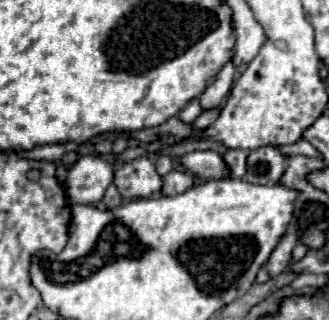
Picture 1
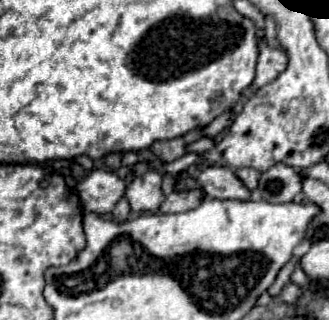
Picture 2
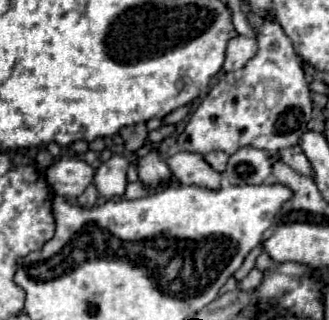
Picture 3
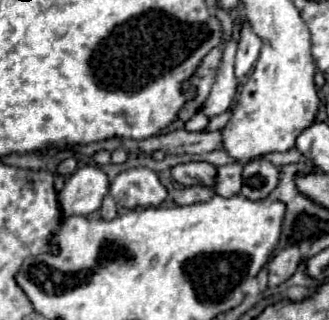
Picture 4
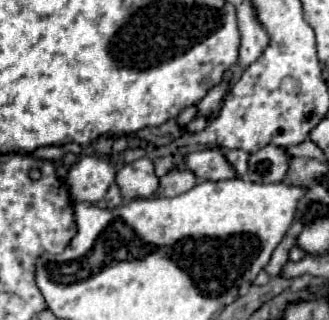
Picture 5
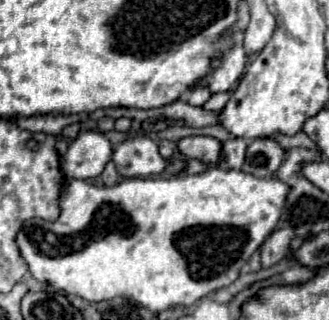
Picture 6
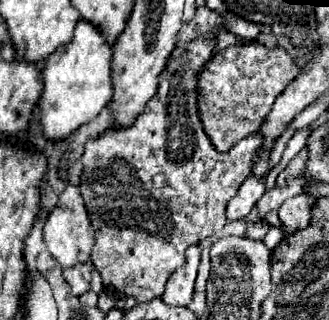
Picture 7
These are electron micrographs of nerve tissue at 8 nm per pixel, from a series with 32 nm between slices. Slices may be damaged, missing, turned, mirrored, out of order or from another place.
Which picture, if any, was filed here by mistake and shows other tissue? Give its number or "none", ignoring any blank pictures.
7

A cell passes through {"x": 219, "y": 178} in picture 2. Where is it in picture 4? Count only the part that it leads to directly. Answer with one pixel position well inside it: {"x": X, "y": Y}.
{"x": 192, "y": 174}

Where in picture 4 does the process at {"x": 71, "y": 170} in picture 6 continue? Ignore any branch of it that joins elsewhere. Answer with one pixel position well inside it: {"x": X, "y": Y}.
{"x": 84, "y": 193}

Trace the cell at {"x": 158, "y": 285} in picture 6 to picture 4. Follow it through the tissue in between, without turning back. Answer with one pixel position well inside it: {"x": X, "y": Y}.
{"x": 171, "y": 268}

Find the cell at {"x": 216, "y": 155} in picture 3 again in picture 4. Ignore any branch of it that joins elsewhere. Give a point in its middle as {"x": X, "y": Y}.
{"x": 228, "y": 181}

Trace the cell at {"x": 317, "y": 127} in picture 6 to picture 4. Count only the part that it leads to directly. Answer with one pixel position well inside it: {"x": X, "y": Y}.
{"x": 319, "y": 145}

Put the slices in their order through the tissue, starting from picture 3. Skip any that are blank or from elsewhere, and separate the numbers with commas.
3, 2, 5, 1, 6, 4

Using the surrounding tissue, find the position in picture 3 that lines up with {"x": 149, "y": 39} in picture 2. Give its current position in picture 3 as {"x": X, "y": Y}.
{"x": 114, "y": 24}

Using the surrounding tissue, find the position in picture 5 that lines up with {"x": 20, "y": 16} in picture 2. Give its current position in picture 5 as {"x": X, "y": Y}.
{"x": 4, "y": 7}

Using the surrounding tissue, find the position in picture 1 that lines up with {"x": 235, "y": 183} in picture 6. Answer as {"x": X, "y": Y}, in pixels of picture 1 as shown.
{"x": 237, "y": 194}

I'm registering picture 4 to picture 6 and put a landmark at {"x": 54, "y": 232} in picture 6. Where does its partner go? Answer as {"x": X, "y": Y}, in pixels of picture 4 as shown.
{"x": 59, "y": 269}

